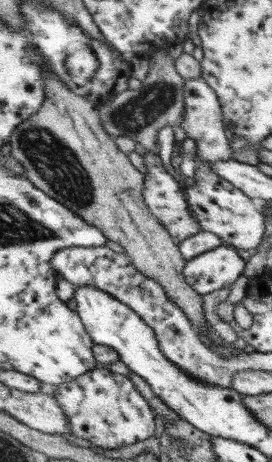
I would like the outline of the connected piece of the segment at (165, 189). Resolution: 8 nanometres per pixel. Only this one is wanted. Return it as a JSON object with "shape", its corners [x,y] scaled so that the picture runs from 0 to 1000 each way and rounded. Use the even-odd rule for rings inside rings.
{"shape":[[[544,325],[529,346],[544,368],[533,396],[533,429],[544,433],[566,465],[574,465],[577,472],[621,494],[625,504],[665,524],[710,515],[743,502],[743,481],[717,468],[702,450],[695,431],[688,429],[688,407],[665,387],[640,383],[632,374],[618,374],[618,366],[603,361],[603,344],[574,329]]]}

